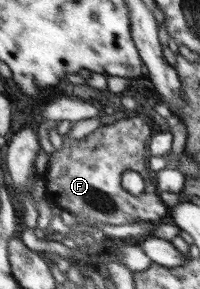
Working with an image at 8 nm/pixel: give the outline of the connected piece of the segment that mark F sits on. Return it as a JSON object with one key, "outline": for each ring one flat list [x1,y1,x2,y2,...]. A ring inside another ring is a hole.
{"outline":[[141,118,118,120,109,125,100,125,96,131,82,139,72,139,67,134,63,136,64,142,60,150,56,150,51,160,48,161,45,174,46,191,45,199,55,203,64,210,66,217,71,214,83,217,87,222,102,222,110,225,126,225,126,223,136,223,140,221,158,222,159,219,168,213,168,206,162,202,157,193,158,187,154,185,154,175,148,173,146,169,144,155,146,149,144,144,148,143,152,135,150,125],[134,170,140,173,145,179,145,190,140,195,132,195,122,187,122,177,126,171]]}

